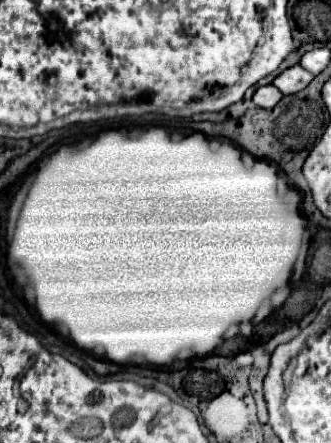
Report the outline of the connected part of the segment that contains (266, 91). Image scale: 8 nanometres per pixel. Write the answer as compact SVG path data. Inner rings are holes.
M259 86L251 98L251 102L259 108L273 108L279 100L283 98L283 94L275 88L275 86Z

